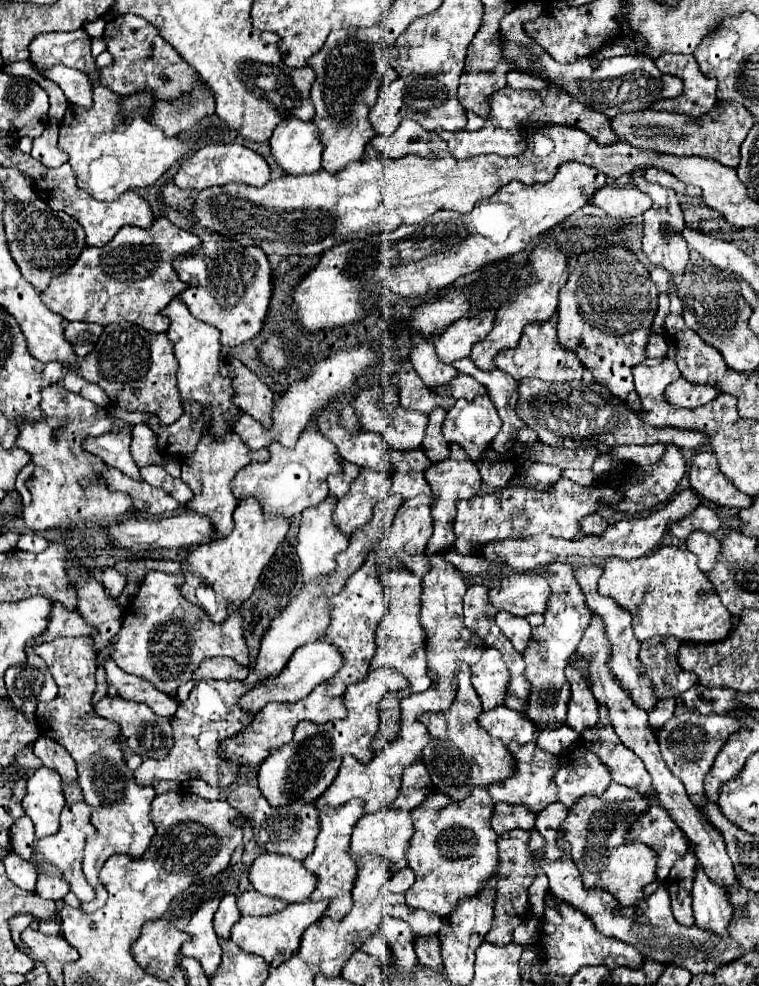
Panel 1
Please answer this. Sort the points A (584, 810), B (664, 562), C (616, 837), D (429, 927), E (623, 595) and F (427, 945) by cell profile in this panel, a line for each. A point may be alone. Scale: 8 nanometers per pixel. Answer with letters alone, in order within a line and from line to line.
A C
B E
D
F

